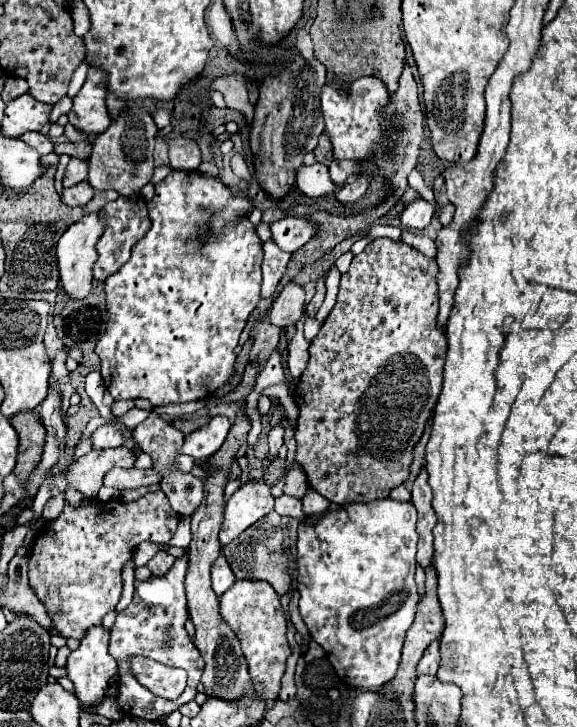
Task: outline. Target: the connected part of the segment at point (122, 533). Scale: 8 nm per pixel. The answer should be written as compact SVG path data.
M162 490L146 494L138 498L136 502L100 502L92 500L88 506L72 508L64 506L62 514L48 522L46 528L40 532L36 538L32 550L30 550L30 586L38 600L46 606L48 616L52 618L52 634L60 634L64 638L76 638L82 640L86 630L90 626L96 626L102 622L102 618L116 608L122 592L122 566L124 562L132 556L134 548L144 542L158 542L166 544L174 538L176 528L178 528L180 514L172 510L168 498L164 496Z

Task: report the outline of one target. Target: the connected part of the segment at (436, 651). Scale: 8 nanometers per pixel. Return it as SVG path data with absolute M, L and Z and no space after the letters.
M440 638L426 648L418 664L418 674L436 674L438 668L440 668Z

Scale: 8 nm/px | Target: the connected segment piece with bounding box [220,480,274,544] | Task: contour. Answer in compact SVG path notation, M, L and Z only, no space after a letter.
M254 480L254 482L246 482L244 486L240 486L228 500L226 504L226 512L224 512L224 524L220 530L220 542L228 544L232 542L236 536L240 536L248 526L252 526L256 520L260 520L262 516L270 514L274 510L274 496L270 494L270 486L264 484L262 480Z

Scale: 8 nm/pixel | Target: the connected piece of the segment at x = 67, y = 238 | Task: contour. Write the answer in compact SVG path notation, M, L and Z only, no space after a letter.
M90 212L84 214L78 222L74 222L60 238L58 242L58 268L60 268L60 282L62 288L72 296L72 298L84 298L88 296L92 288L92 264L96 262L96 244L104 232L106 220L100 216L100 212Z

